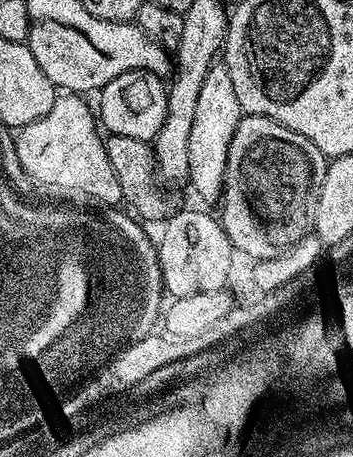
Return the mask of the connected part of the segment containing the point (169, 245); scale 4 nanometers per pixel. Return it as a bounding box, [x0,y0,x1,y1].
[156,212,236,298]

